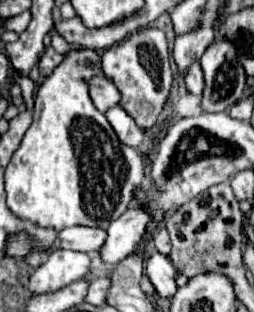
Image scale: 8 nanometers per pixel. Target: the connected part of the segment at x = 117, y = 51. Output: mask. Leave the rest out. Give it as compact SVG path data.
M143 28L127 36L125 40L113 44L109 50L103 52L101 70L109 80L113 80L113 84L121 92L119 106L135 120L135 124L145 130L153 128L163 106L167 104L173 82L165 34L157 28Z

